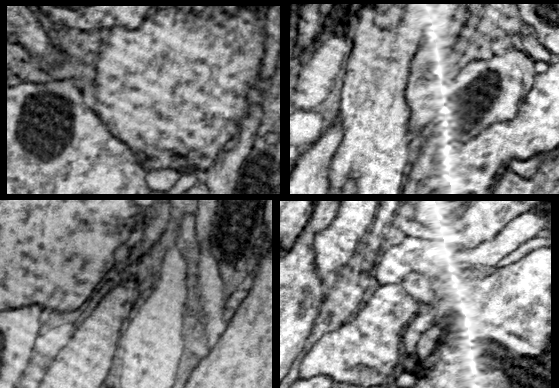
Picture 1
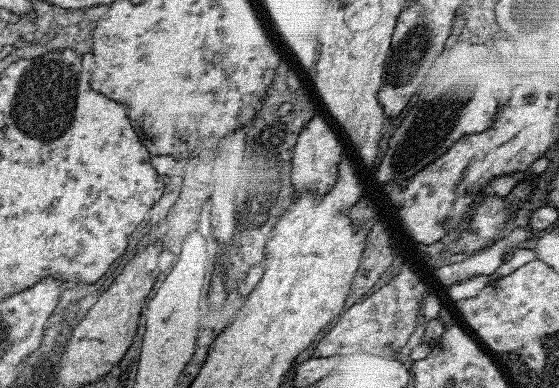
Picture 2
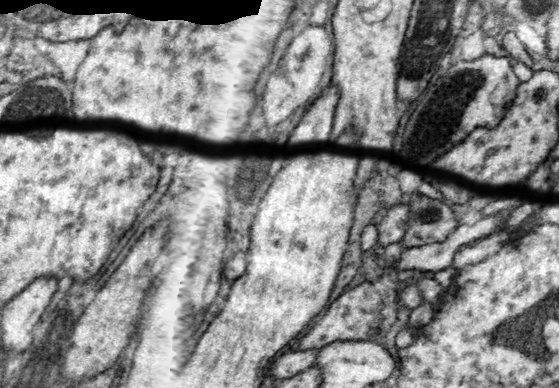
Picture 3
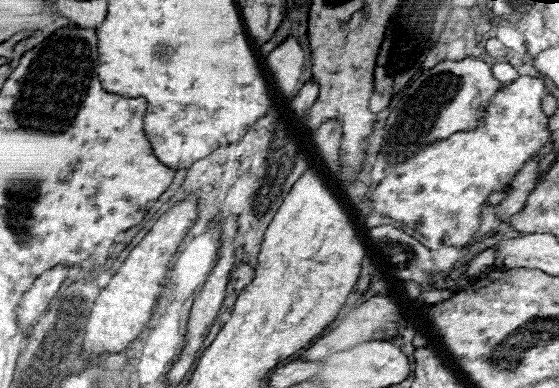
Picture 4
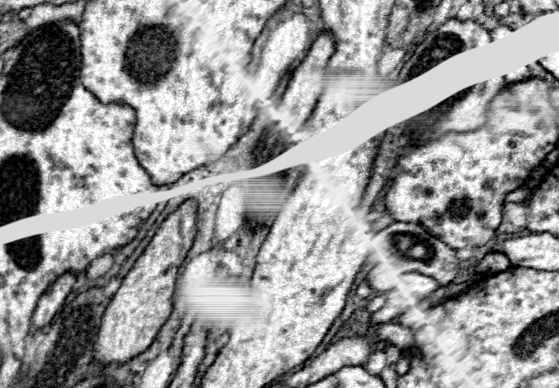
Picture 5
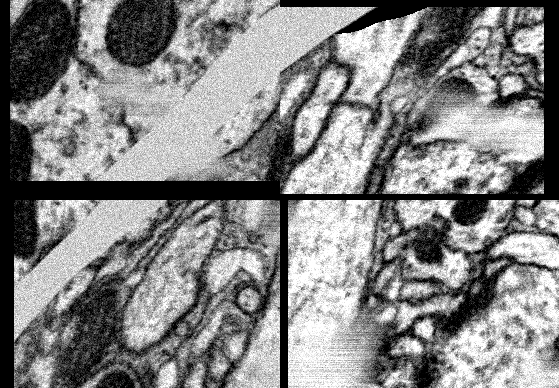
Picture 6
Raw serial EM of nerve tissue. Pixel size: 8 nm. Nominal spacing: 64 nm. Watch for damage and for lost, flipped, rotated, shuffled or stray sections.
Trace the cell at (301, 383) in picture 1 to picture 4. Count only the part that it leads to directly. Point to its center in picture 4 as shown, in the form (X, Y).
(289, 374)

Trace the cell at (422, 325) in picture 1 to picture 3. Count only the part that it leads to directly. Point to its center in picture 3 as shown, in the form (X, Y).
(410, 298)

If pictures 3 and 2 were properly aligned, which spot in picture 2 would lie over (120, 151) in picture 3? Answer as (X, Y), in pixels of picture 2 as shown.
(128, 156)

